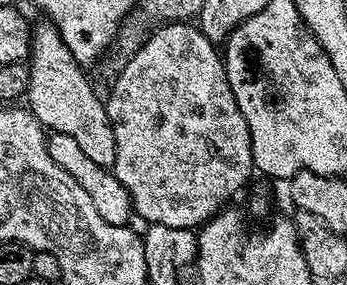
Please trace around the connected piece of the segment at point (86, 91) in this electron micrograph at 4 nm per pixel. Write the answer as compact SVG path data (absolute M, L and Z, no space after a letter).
M49 20L41 22L36 23L31 30L29 89L24 96L27 108L45 130L72 137L94 164L113 168L116 159L115 133L105 102L94 91L83 72L83 66L72 57L58 28Z

